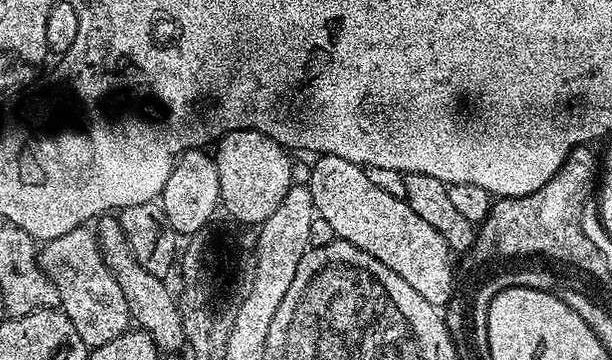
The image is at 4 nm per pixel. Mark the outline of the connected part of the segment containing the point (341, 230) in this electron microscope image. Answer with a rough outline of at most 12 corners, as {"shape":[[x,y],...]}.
{"shape":[[329,154],[306,185],[336,238],[432,306],[457,289],[446,240],[365,167]]}

